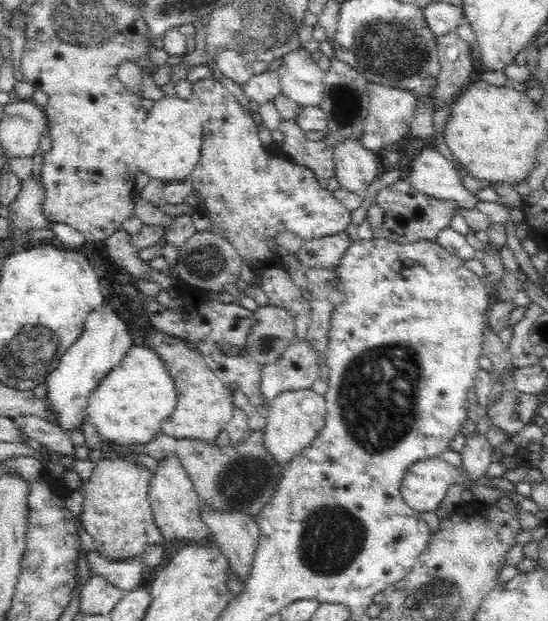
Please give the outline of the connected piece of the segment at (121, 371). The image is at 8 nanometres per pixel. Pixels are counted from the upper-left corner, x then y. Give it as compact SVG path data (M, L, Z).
M134 345L128 350L122 361L110 370L110 373L90 394L85 412L88 415L88 421L95 427L103 441L128 448L148 445L150 441L154 441L154 437L161 431L162 423L174 413L176 406L177 395L176 390L174 390L174 382L168 376L166 368L162 366L162 361L158 355L146 346Z

